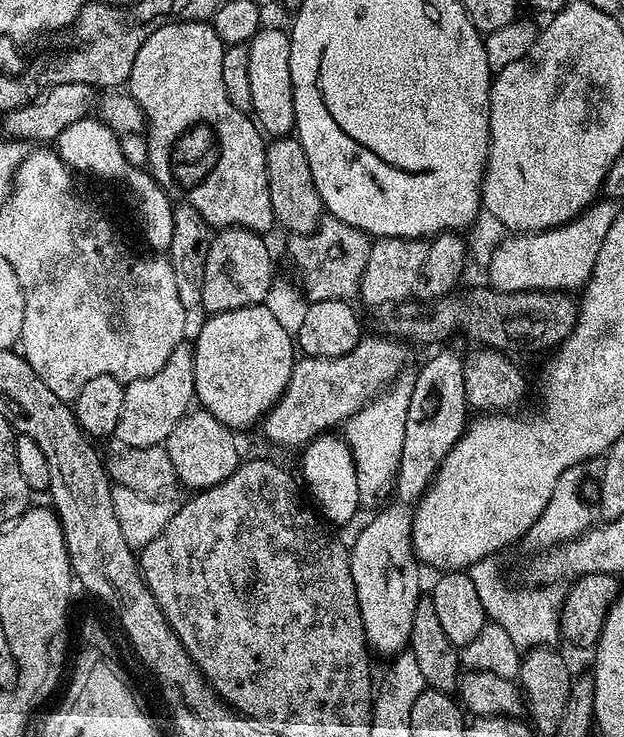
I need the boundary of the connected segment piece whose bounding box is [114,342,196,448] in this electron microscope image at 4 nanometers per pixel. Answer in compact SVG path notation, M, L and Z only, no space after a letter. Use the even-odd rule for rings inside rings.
M182 342L166 358L166 366L158 370L158 374L150 374L141 380L126 385L122 402L122 418L118 418L115 439L121 440L124 448L145 448L155 444L163 445L167 441L170 430L178 426L178 422L193 407L196 400L196 383L194 382L193 349Z

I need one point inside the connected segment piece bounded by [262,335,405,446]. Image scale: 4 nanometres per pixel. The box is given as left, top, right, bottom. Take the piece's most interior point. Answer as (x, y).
(321, 393)

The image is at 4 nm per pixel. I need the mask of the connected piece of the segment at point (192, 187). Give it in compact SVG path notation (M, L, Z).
M182 20L162 26L142 42L142 50L138 50L134 58L134 70L130 70L126 91L144 111L148 136L147 171L169 197L194 206L194 210L198 210L213 229L249 228L252 232L264 234L274 224L266 174L266 136L255 119L238 110L226 94L226 85L222 82L225 47L211 23Z

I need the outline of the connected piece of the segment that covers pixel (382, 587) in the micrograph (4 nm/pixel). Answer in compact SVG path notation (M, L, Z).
M415 381L414 390L410 394L410 410L406 414L406 438L400 455L400 467L394 477L394 492L396 488L396 496L404 504L392 504L388 512L377 511L373 515L377 516L357 534L356 545L351 545L350 548L350 574L354 578L354 590L358 594L358 610L362 610L362 626L368 647L373 653L381 652L387 658L395 657L408 648L410 626L414 626L414 606L418 606L422 595L422 568L412 551L413 505L428 491L429 484L436 479L436 472L451 449L432 448L432 400L428 400L428 396L420 396L420 384Z

